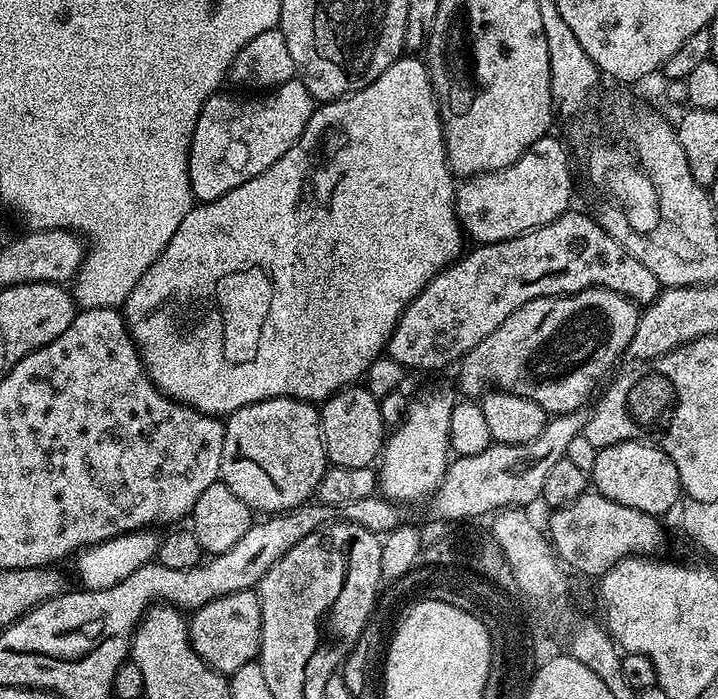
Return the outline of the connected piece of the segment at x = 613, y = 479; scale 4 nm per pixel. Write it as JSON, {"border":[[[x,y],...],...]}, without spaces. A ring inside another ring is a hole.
{"border":[[[627,440],[599,449],[590,473],[590,484],[606,498],[657,518],[663,517],[663,512],[670,511],[672,507],[675,509],[682,496],[674,462],[670,462],[667,454],[655,444],[643,440]]]}

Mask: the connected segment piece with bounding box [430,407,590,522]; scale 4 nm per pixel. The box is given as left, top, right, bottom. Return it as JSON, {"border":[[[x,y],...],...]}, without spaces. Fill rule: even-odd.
{"border":[[[587,407],[573,412],[553,415],[548,424],[534,438],[525,444],[497,444],[493,442],[482,454],[456,456],[440,479],[440,485],[430,497],[431,515],[438,520],[457,522],[472,520],[475,516],[487,517],[506,508],[520,508],[539,501],[542,486],[548,473],[559,460],[568,455],[571,439],[583,433],[590,412]]]}

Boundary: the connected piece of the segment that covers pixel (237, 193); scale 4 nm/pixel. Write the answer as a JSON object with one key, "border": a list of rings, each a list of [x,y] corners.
{"border":[[[412,54],[401,55],[400,59],[395,60],[381,76],[374,78],[374,82],[370,82],[370,86],[366,86],[357,92],[351,92],[349,96],[344,96],[341,100],[330,100],[321,103],[313,111],[310,122],[306,122],[306,130],[302,130],[298,142],[294,142],[294,146],[290,146],[290,150],[286,150],[286,154],[282,154],[282,158],[278,158],[278,162],[274,162],[274,166],[262,170],[262,174],[250,178],[250,182],[242,182],[242,186],[234,186],[234,190],[222,194],[222,198],[197,203],[188,211],[186,218],[182,218],[182,222],[178,226],[178,230],[174,230],[174,238],[170,238],[166,250],[162,250],[162,254],[142,274],[142,278],[134,286],[134,290],[130,290],[130,294],[125,298],[122,305],[122,315],[128,327],[128,332],[131,334],[136,348],[140,352],[140,361],[144,363],[144,369],[148,371],[148,377],[156,383],[156,388],[160,392],[165,392],[172,400],[177,400],[178,403],[185,404],[187,408],[197,408],[199,412],[204,412],[208,416],[217,418],[227,418],[242,406],[250,406],[259,400],[269,400],[270,398],[278,398],[279,396],[289,396],[295,400],[307,400],[309,402],[323,402],[329,396],[333,396],[334,393],[339,392],[340,389],[355,385],[359,381],[356,379],[359,376],[361,379],[367,373],[370,365],[376,360],[381,359],[382,353],[387,349],[388,339],[394,334],[396,323],[400,321],[400,316],[406,310],[408,303],[441,270],[460,259],[466,248],[466,236],[461,229],[459,220],[456,218],[457,185],[455,183],[452,184],[454,173],[448,166],[448,151],[444,149],[444,123],[440,121],[440,108],[436,105],[436,95],[428,77],[427,63],[423,59],[416,59],[420,58]]]}

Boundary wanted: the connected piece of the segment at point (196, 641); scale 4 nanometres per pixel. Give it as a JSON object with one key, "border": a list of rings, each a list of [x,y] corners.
{"border":[[[255,591],[235,592],[214,598],[195,609],[188,620],[188,641],[208,667],[218,673],[230,674],[238,666],[256,660],[260,655],[262,610]]]}

